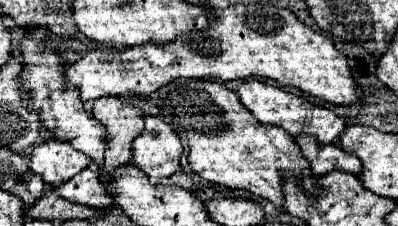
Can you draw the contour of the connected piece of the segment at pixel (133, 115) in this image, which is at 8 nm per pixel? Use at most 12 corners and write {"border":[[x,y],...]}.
{"border":[[117,96],[93,102],[107,130],[101,182],[131,164],[143,114]]}

